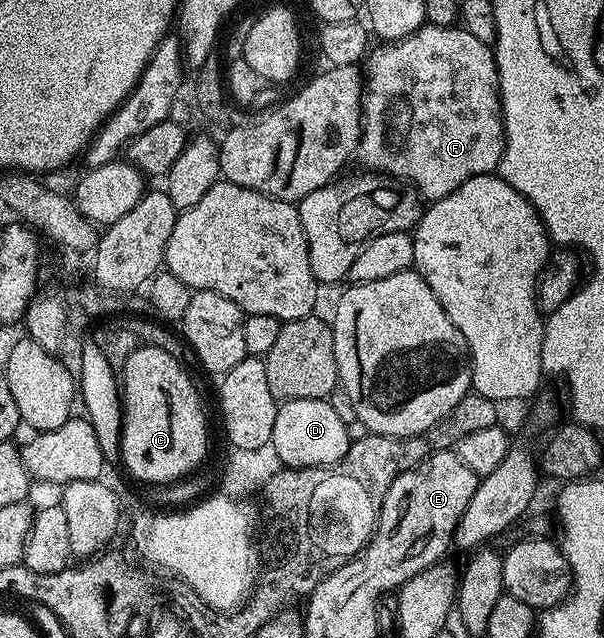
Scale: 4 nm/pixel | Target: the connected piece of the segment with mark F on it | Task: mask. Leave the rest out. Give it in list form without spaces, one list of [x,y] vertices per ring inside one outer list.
[[[428,23],[416,29],[410,37],[405,37],[401,41],[381,43],[378,46],[378,49],[376,46],[367,57],[369,73],[367,69],[367,80],[363,85],[361,141],[357,145],[356,160],[361,160],[369,168],[366,170],[374,174],[400,179],[408,183],[422,198],[429,193],[429,201],[441,200],[442,193],[450,194],[451,191],[455,191],[455,187],[463,187],[463,183],[467,183],[467,179],[475,175],[493,173],[497,164],[501,162],[501,156],[505,150],[505,120],[501,118],[501,88],[497,78],[497,59],[494,50],[490,46],[479,43],[479,39],[475,39],[475,35],[471,35],[466,29],[435,26]]]

